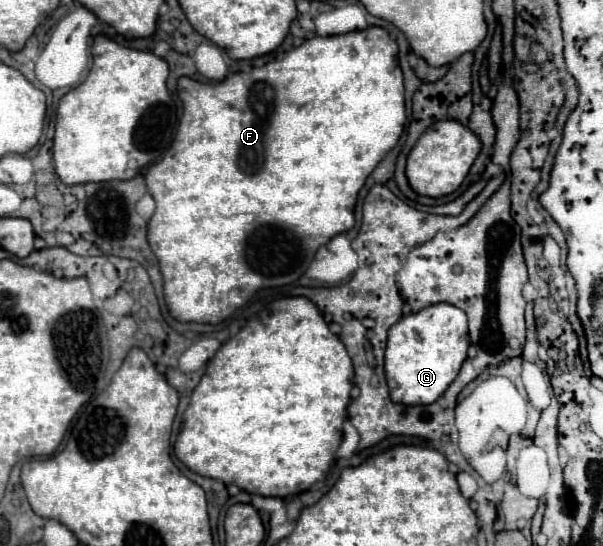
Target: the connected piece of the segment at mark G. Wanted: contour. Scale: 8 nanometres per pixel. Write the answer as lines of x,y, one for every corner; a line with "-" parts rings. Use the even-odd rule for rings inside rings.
432,304
420,312
402,316
388,330
386,344
386,384
392,402
398,404
432,404
456,378
470,346
468,318
452,304

